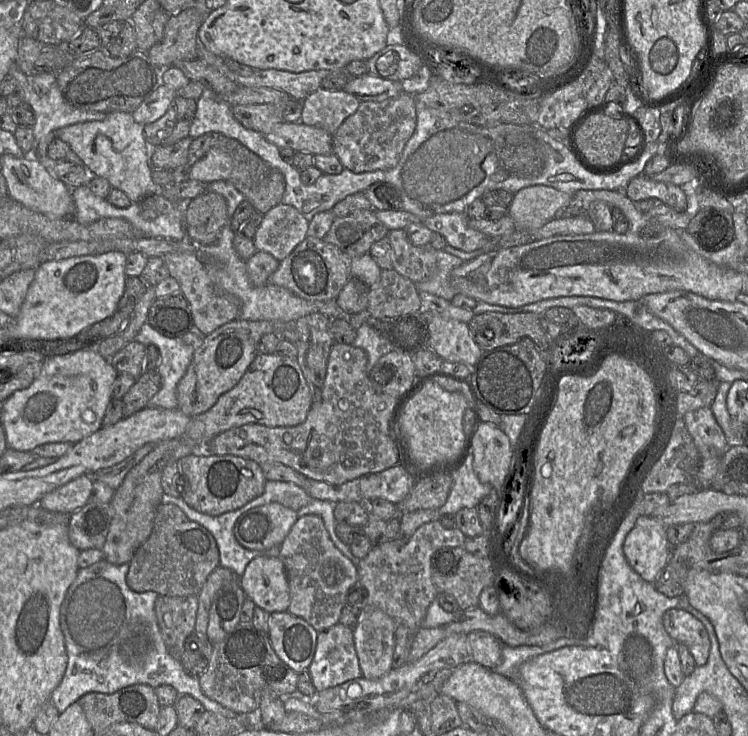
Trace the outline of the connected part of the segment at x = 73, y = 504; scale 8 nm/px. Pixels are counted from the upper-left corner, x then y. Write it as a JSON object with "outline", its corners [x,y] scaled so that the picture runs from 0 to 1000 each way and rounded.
{"outline":[[[110,645],[61,670],[51,683],[64,694],[98,697],[120,681],[123,662],[123,648]]]}

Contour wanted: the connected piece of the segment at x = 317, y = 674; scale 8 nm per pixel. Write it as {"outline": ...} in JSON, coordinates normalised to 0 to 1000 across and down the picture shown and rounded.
{"outline":[[[451,846],[436,856],[425,859],[422,885],[412,908],[412,914],[424,940],[484,920],[472,855]]]}

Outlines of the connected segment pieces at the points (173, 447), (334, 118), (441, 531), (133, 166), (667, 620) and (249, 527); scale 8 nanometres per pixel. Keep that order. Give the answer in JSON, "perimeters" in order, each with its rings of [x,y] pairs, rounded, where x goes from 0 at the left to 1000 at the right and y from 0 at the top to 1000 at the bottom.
{"perimeters":[[[[345,480],[318,520],[298,534],[279,557],[257,567],[242,592],[211,602],[170,643],[147,682],[150,707],[136,743],[139,760],[152,768],[172,765],[184,745],[198,732],[205,719],[209,692],[218,682],[219,667],[215,660],[215,647],[223,632],[235,629],[254,617],[271,614],[285,595],[309,582],[329,576],[346,576],[357,580],[389,580],[404,576],[409,571],[416,550],[416,533],[396,486],[386,486],[374,480]]],[[[425,120],[405,137],[402,166],[445,183],[463,160],[476,152],[481,137],[460,122]]],[[[587,707],[563,713],[547,732],[525,732],[499,742],[477,768],[479,792],[491,804],[491,823],[500,823],[532,848],[559,856],[578,817],[587,804],[576,785],[576,761],[591,745],[619,743],[623,728],[612,719],[598,719]]],[[[151,152],[135,164],[118,164],[75,175],[53,190],[43,213],[53,220],[64,213],[63,204],[72,189],[90,194],[123,235],[124,240],[142,243],[150,255],[164,260],[175,274],[183,276],[209,264],[211,253],[203,246],[201,221],[202,201],[195,193],[191,170],[183,167],[176,155]]],[[[898,826],[889,832],[886,848],[904,874],[918,878],[932,905],[940,905],[945,901],[951,872],[937,844],[910,826]]],[[[365,682],[328,696],[316,708],[311,723],[325,743],[358,747],[377,739],[398,704],[397,694]]]]}

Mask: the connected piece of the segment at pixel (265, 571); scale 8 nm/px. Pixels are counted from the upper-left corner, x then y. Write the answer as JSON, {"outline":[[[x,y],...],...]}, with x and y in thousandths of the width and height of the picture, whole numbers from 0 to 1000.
{"outline":[[[348,755],[330,768],[320,793],[329,811],[358,833],[382,832],[388,803],[378,764],[373,757]]]}

